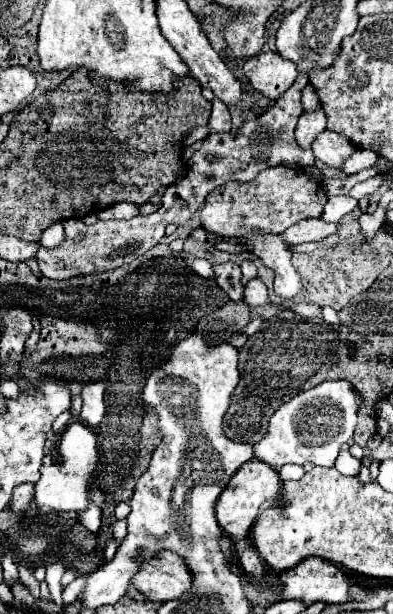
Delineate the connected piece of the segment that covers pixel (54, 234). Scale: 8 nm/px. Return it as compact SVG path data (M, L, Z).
M56 222L56 224L52 224L52 226L48 226L48 228L44 230L44 234L42 234L42 238L40 238L40 244L42 244L44 248L58 248L58 246L64 244L64 240L66 240L64 228L62 228L60 222Z

